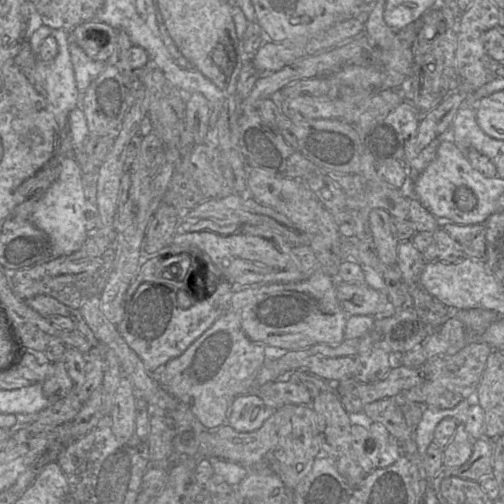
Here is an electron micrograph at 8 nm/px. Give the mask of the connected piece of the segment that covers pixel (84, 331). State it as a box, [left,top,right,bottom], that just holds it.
[25,295,100,347]

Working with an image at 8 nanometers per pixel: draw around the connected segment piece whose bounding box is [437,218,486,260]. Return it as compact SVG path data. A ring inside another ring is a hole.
M444 218L437 219L440 229L448 233L460 245L466 257L485 260L486 227L484 224L464 225Z

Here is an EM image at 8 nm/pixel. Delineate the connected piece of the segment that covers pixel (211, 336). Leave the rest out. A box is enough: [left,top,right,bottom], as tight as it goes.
[151,308,265,430]

